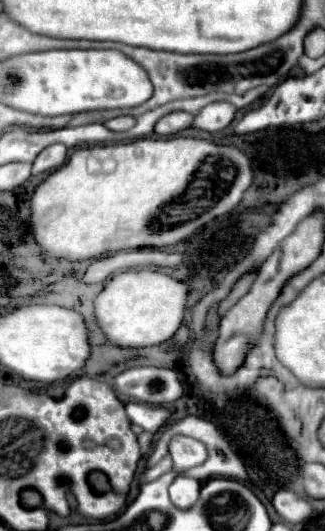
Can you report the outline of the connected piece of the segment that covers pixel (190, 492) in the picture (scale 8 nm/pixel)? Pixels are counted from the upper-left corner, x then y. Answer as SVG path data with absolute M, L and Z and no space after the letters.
M179 475L169 487L169 495L171 495L173 505L177 505L179 509L189 509L197 501L199 489L201 489L199 481L185 477L185 475Z

